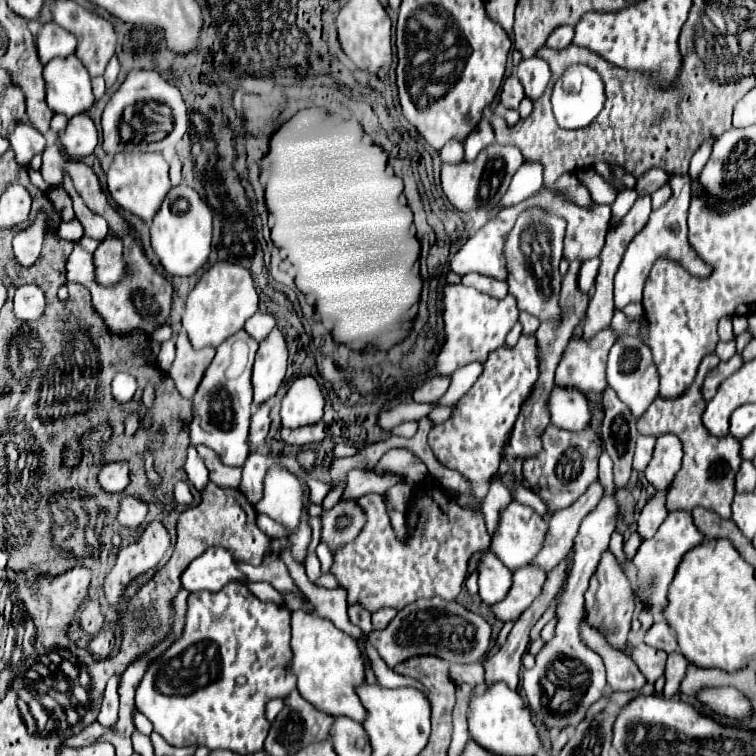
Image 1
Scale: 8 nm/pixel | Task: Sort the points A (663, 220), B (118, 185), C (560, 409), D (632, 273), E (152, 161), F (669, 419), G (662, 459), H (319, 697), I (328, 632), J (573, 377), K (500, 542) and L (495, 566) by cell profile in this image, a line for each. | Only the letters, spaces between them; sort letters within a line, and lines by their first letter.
A D
B E
C
F
G
H I
J
K
L

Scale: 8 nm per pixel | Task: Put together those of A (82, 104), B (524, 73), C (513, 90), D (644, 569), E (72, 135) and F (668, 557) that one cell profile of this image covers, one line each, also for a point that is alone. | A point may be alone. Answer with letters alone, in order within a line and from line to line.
A
B
C
D F
E

